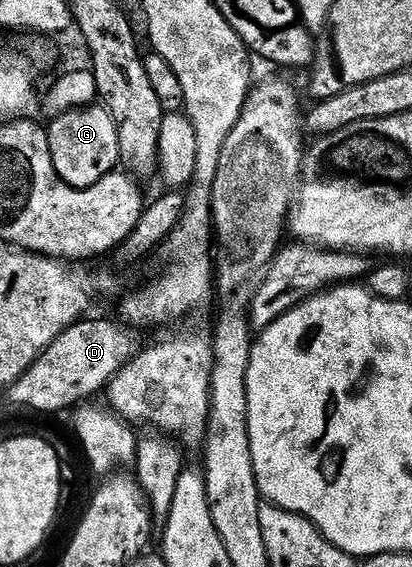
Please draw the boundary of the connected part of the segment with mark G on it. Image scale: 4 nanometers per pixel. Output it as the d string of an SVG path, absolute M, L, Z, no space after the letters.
M94 103L83 109L72 109L66 113L58 113L47 125L49 146L51 147L51 163L55 163L55 171L59 179L63 179L76 189L92 189L99 179L114 172L121 161L119 135L104 104Z

